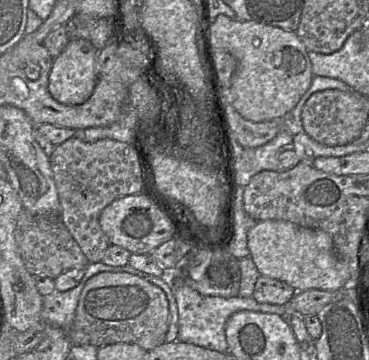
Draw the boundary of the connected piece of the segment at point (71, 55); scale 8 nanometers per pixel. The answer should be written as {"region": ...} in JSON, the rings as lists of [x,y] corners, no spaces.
{"region":[[[69,40],[62,53],[54,58],[48,78],[48,90],[52,97],[67,105],[79,105],[86,102],[97,83],[98,51],[88,40]]]}

